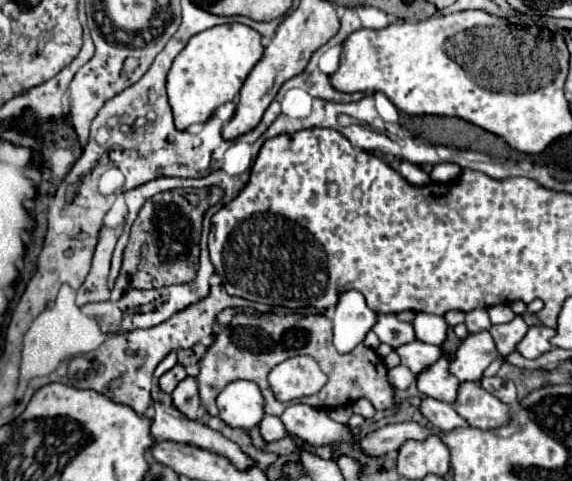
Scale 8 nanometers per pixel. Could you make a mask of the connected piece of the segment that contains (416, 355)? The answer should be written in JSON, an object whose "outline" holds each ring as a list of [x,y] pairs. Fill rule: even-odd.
{"outline":[[[415,340],[413,344],[403,344],[401,348],[395,348],[395,352],[399,354],[401,364],[411,368],[413,374],[425,370],[429,364],[433,364],[437,358],[443,356],[439,346],[431,346],[431,344],[419,342],[419,340]]]}

